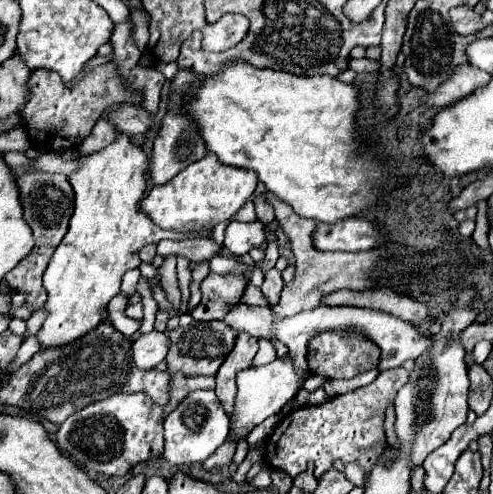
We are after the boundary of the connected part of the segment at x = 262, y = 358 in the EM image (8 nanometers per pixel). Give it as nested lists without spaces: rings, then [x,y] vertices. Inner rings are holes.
[[[259,339],[259,348],[255,359],[253,359],[253,365],[259,366],[274,361],[277,357],[276,351],[273,348],[271,341],[267,339]]]

